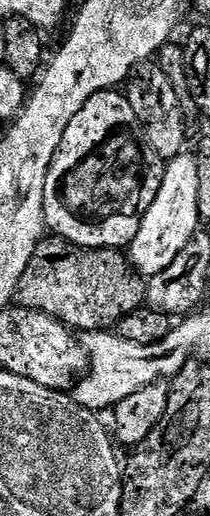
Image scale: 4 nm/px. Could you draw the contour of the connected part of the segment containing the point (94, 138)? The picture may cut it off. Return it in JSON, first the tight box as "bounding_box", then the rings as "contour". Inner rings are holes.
{"bounding_box":[43,90,164,249],"contour":[[[119,90],[93,94],[93,98],[77,110],[65,134],[61,134],[61,146],[57,146],[57,154],[47,171],[43,213],[48,229],[58,239],[82,248],[126,249],[133,238],[137,238],[137,230],[149,206],[153,206],[157,190],[161,190],[164,167],[164,160],[155,153],[153,146],[149,146],[126,95]]]}

